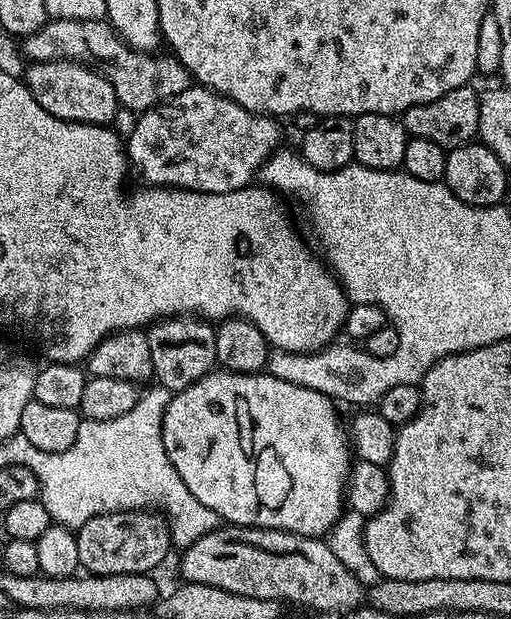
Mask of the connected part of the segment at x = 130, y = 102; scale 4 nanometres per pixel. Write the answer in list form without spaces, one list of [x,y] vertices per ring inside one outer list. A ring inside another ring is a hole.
[[[100,18],[48,20],[44,28],[32,32],[24,39],[20,49],[30,62],[57,62],[59,60],[87,64],[95,62],[97,69],[112,84],[112,88],[116,88],[118,104],[123,111],[150,110],[159,102],[174,98],[192,85],[190,74],[177,58],[166,52],[154,54],[158,52],[147,52],[145,49],[131,46],[113,30],[109,22]]]

